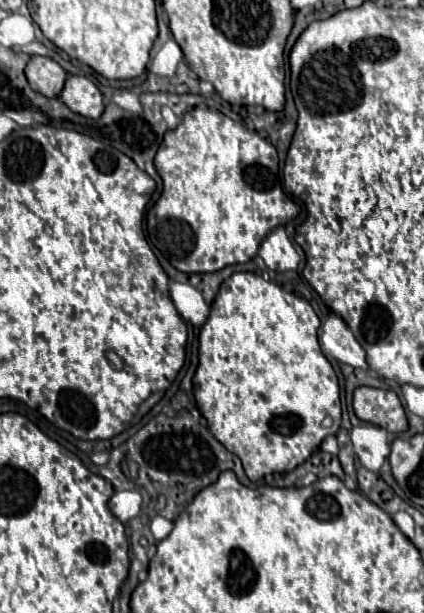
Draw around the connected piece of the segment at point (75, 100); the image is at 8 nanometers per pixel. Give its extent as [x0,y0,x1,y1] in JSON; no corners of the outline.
[59,75,105,119]

